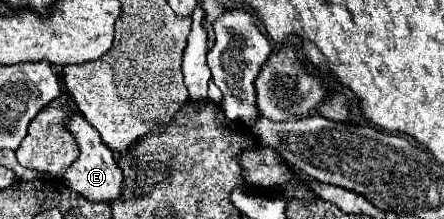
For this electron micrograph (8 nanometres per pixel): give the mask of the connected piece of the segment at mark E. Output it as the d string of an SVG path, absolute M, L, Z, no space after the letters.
M73 115L71 121L67 121L67 129L73 133L73 137L79 143L79 157L77 161L67 169L67 175L63 175L65 183L81 193L85 199L89 201L105 201L105 203L113 203L115 199L119 199L121 191L123 191L123 171L117 165L117 159L113 155L113 151L101 141L101 135L81 117L81 115Z

